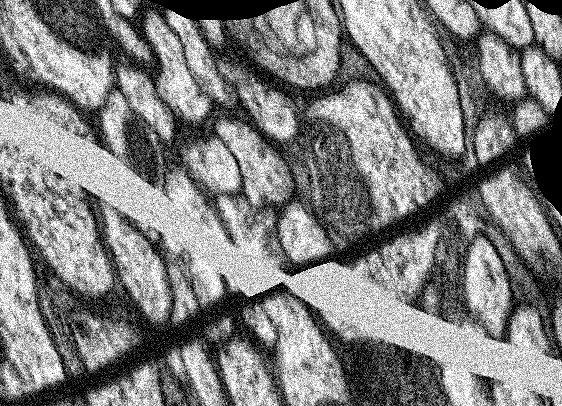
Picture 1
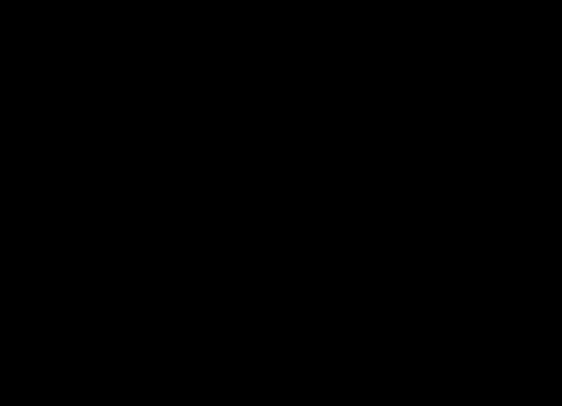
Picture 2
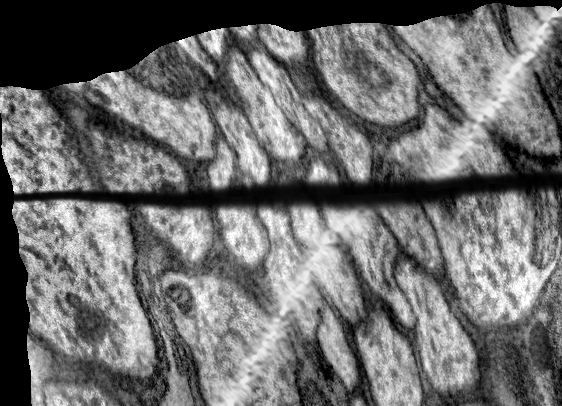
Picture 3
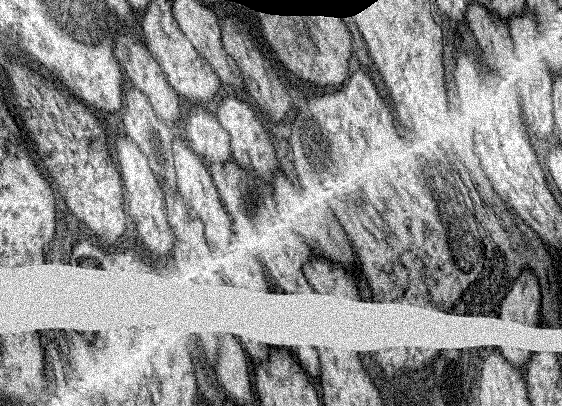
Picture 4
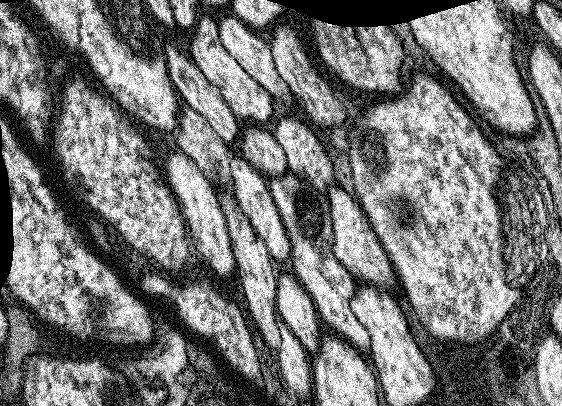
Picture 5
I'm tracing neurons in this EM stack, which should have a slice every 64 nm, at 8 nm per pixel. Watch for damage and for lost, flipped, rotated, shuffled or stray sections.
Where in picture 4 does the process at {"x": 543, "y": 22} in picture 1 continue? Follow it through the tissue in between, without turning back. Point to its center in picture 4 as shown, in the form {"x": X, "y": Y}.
{"x": 540, "y": 3}

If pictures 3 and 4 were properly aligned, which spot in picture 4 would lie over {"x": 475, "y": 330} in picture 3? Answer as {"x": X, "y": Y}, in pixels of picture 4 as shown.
{"x": 383, "y": 379}

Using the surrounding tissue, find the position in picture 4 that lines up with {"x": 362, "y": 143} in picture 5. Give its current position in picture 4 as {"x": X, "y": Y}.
{"x": 303, "y": 128}

